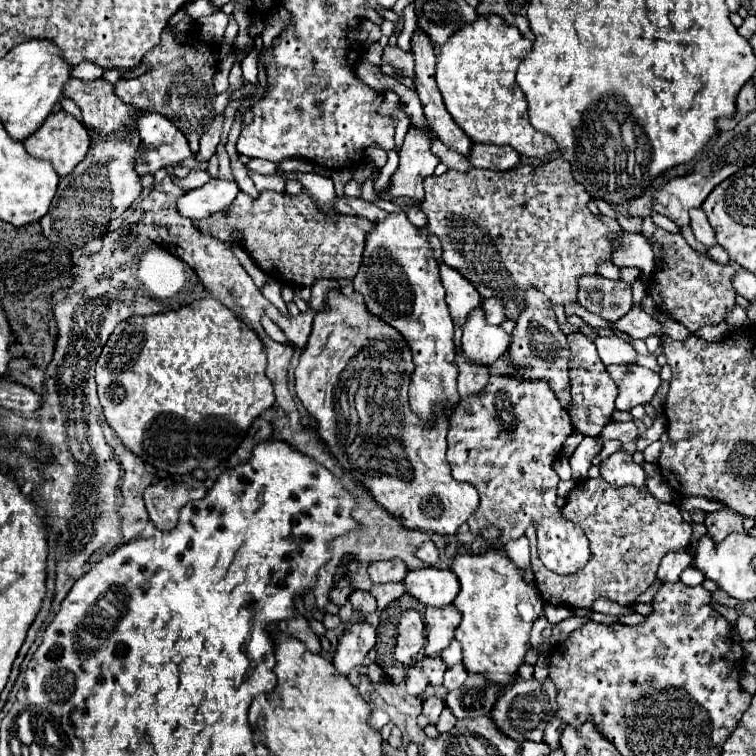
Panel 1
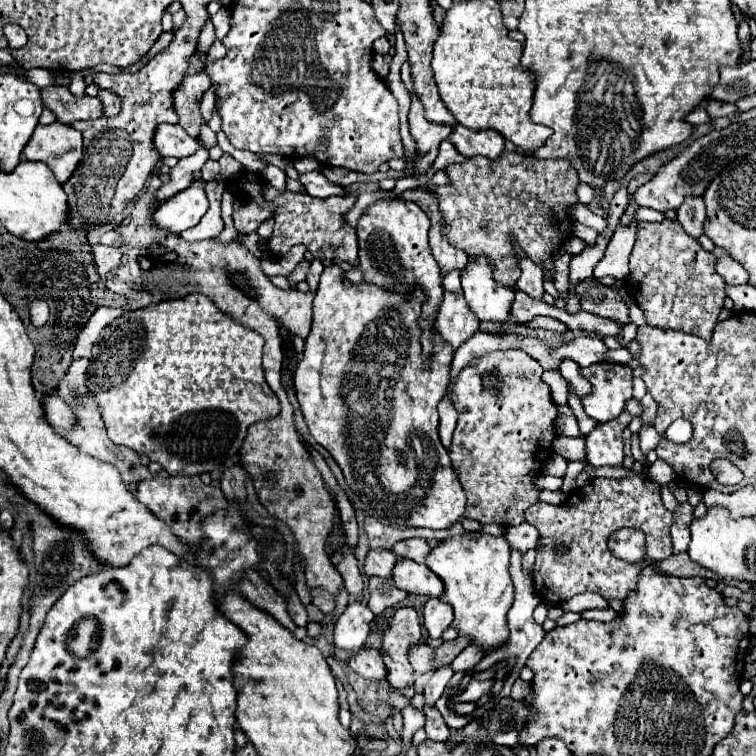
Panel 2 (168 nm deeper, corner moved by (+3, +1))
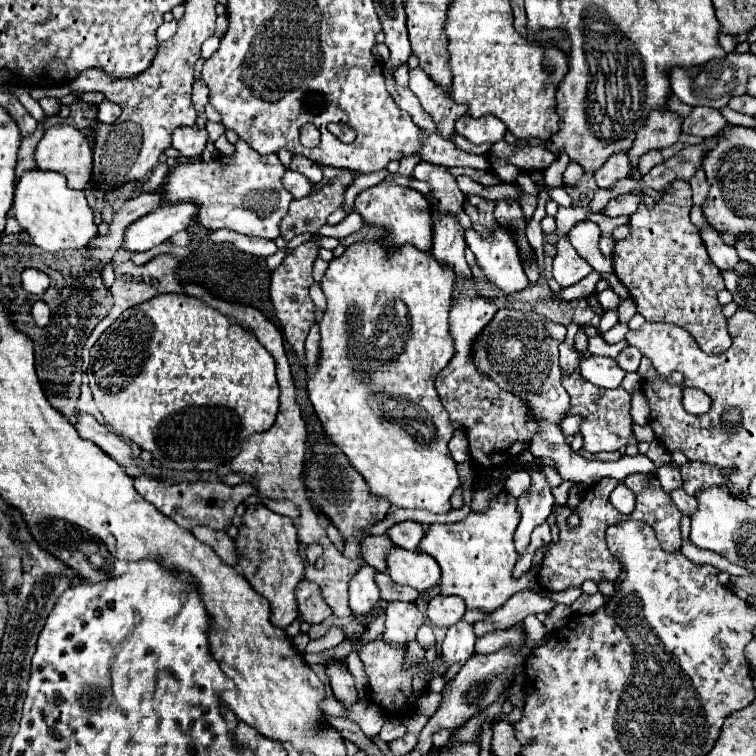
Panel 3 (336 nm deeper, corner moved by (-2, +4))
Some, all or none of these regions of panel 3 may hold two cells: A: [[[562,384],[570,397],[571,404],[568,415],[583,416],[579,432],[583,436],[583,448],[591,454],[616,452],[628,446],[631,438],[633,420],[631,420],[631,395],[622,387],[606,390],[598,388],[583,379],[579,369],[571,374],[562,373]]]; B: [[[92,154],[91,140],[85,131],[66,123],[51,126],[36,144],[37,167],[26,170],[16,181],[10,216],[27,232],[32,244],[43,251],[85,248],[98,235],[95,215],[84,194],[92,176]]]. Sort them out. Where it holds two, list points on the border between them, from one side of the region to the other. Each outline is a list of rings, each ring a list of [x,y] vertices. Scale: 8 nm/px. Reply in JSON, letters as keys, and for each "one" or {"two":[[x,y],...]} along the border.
{"A":"one","B":{"two":[[35,167],[58,171],[70,187],[83,190]]}}

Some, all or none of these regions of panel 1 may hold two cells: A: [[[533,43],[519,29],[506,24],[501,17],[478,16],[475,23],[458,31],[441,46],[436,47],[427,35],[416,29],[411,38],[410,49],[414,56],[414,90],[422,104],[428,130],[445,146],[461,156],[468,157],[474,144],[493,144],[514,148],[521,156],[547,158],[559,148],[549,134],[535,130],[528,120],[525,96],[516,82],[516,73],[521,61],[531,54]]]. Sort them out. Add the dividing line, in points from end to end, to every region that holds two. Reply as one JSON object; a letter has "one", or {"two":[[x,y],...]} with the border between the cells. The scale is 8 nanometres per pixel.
{"A":{"two":[[437,47],[435,53],[435,80],[442,95],[444,106],[458,127],[474,143]]}}

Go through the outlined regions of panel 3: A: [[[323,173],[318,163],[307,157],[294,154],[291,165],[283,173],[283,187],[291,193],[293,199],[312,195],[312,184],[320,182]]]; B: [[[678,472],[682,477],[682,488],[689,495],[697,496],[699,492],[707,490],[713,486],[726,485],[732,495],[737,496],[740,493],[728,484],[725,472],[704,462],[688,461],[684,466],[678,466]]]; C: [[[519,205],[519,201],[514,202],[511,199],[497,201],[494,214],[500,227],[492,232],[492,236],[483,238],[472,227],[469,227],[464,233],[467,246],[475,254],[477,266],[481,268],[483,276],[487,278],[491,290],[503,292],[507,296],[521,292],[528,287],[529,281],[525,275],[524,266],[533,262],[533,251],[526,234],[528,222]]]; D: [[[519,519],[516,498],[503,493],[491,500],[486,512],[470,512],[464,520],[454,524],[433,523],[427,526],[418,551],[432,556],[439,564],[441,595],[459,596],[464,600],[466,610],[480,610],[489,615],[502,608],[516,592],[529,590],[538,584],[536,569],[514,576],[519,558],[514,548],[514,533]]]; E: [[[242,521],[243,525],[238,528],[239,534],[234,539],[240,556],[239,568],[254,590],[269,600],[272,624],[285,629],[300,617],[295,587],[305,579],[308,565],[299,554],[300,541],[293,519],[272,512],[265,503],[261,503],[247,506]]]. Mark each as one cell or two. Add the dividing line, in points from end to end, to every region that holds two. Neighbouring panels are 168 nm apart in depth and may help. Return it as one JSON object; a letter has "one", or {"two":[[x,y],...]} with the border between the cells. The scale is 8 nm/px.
{"A":{"two":[[288,169],[290,168],[302,173],[312,183]]},"B":"one","C":{"two":[[500,227],[502,226],[508,231],[517,248],[519,259],[524,265]]},"D":"one","E":"one"}

